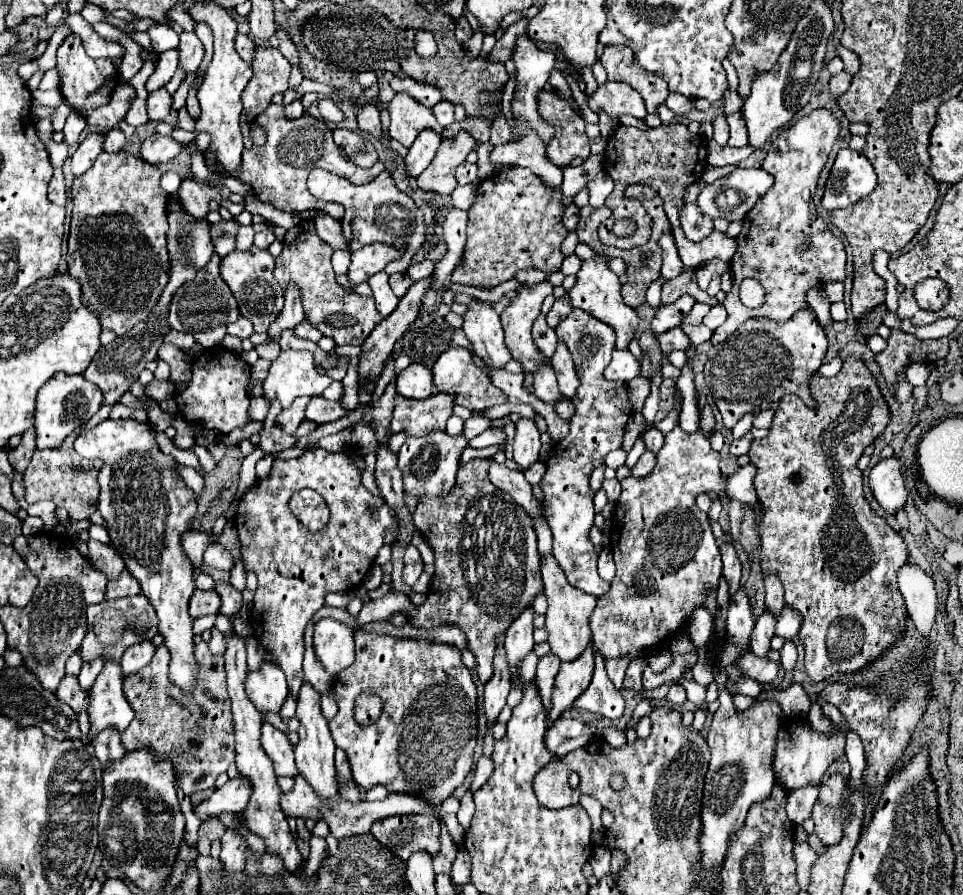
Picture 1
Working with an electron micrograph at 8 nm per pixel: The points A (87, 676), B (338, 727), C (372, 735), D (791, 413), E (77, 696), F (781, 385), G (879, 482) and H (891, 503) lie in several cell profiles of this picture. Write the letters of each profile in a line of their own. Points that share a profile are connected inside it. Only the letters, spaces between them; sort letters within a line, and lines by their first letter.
A
B C
D
E
F
G H

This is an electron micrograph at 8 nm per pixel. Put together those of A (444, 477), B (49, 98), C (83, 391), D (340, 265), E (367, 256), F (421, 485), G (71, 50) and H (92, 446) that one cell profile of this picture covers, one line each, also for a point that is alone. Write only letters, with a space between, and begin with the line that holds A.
A F
B
C
D
E
G
H

